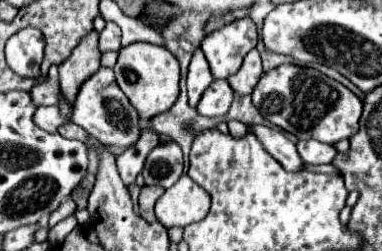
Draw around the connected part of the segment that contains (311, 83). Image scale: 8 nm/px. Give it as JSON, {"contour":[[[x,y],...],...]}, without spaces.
{"contour":[[[284,63],[264,73],[252,91],[252,103],[260,111],[262,117],[266,117],[270,123],[278,125],[280,129],[292,133],[296,139],[316,139],[316,141],[324,141],[330,145],[334,145],[340,139],[350,139],[358,131],[358,119],[362,115],[362,101],[342,83],[326,77],[324,73],[316,69],[298,67],[292,63]]]}

